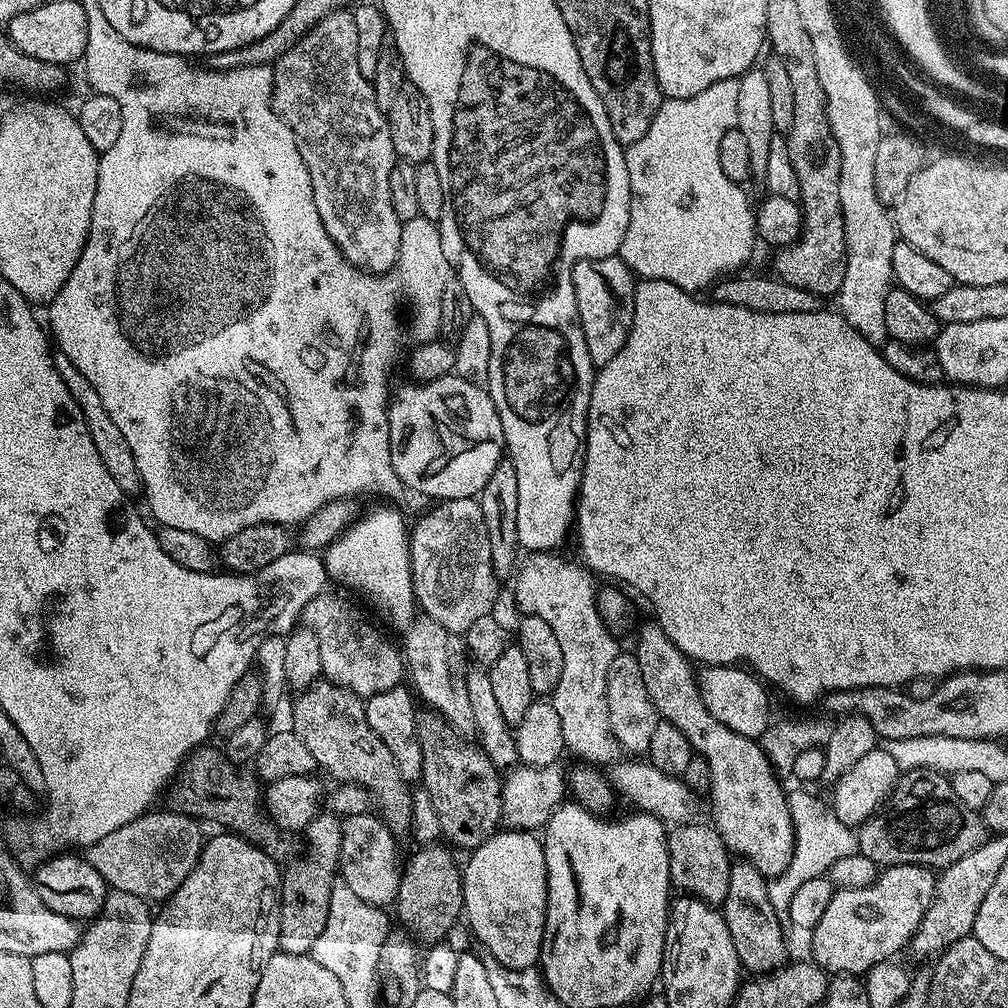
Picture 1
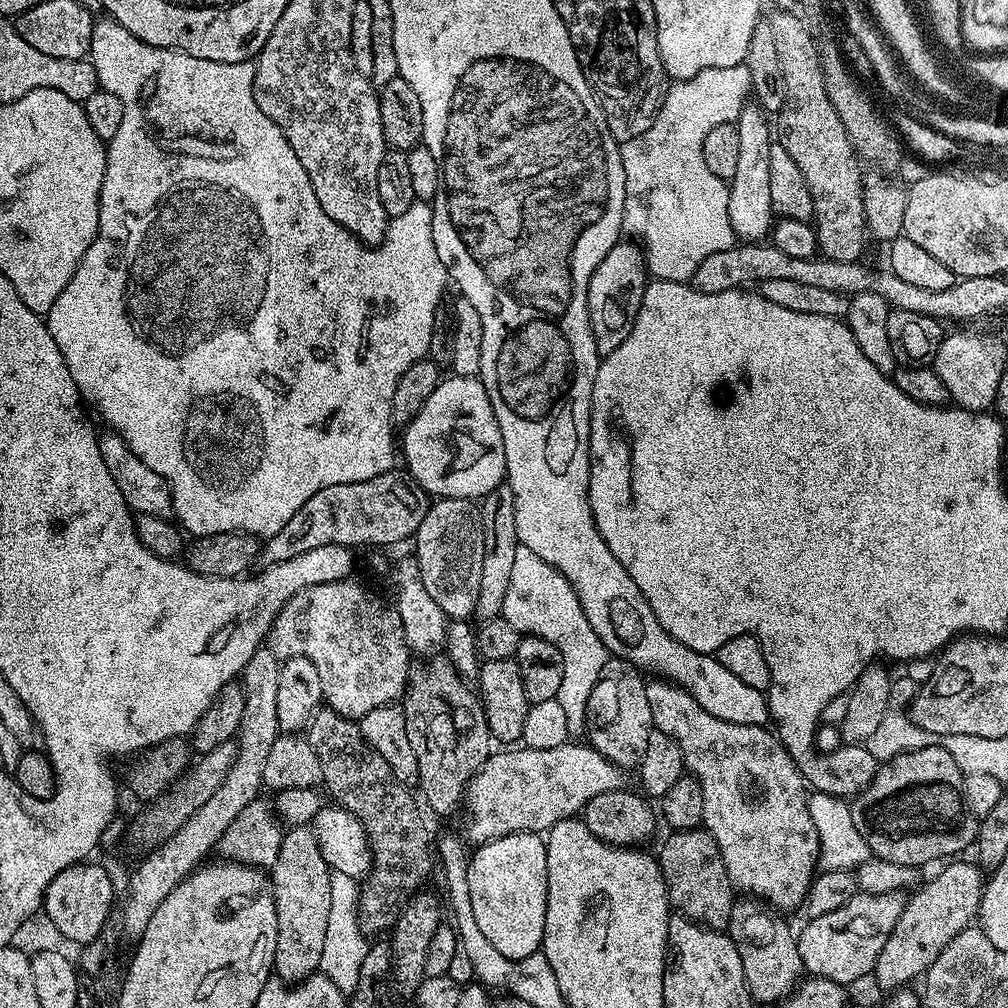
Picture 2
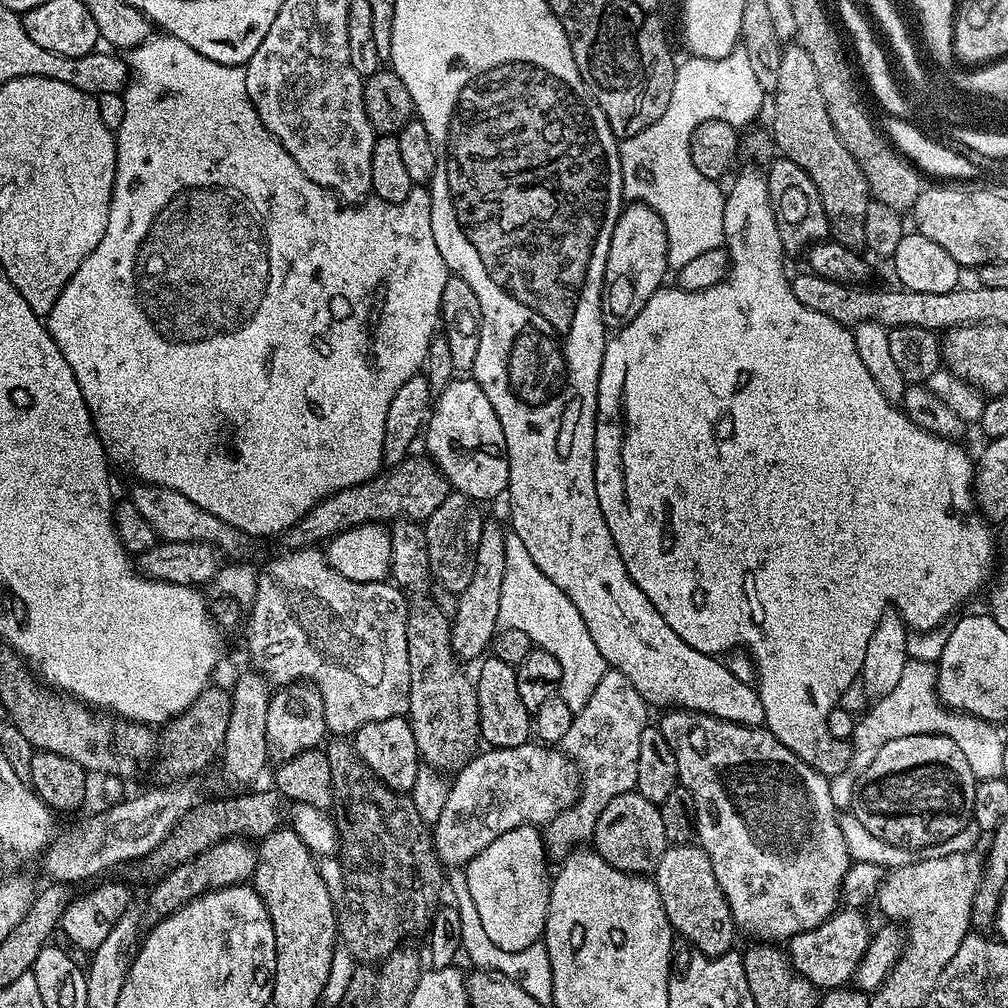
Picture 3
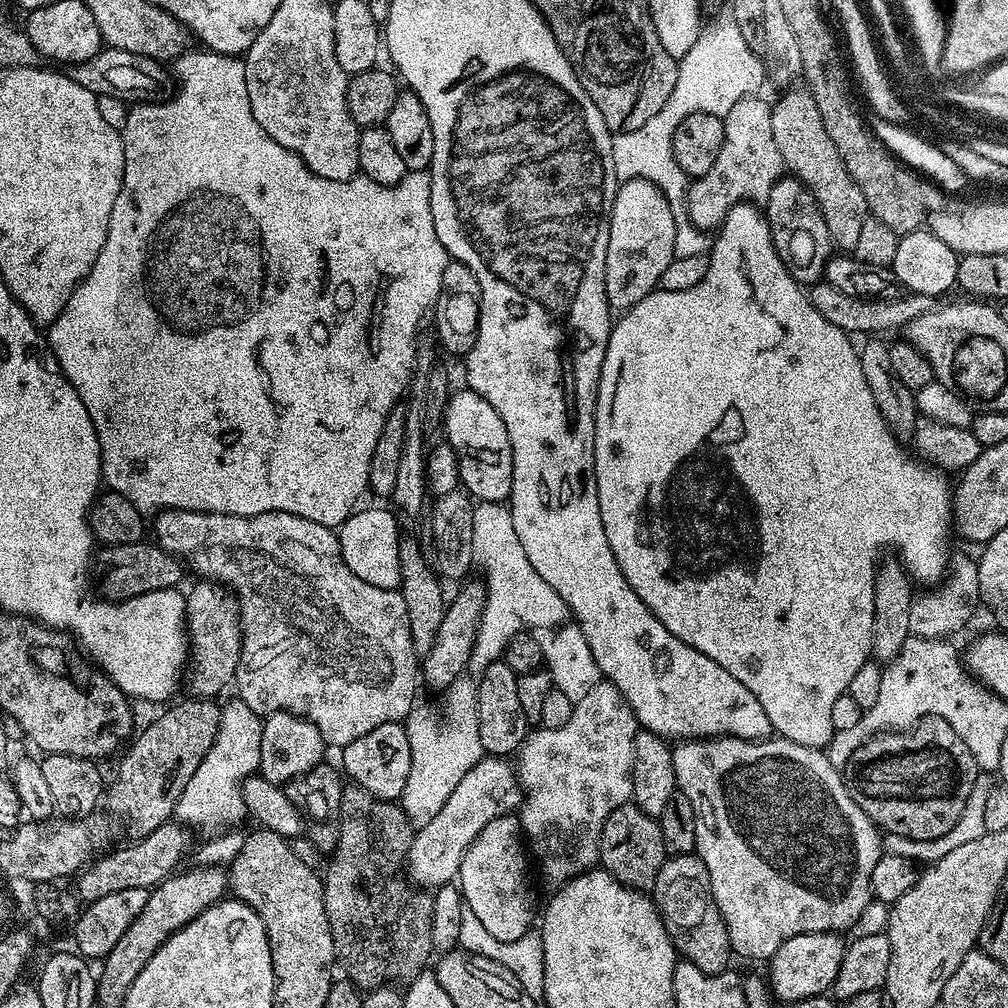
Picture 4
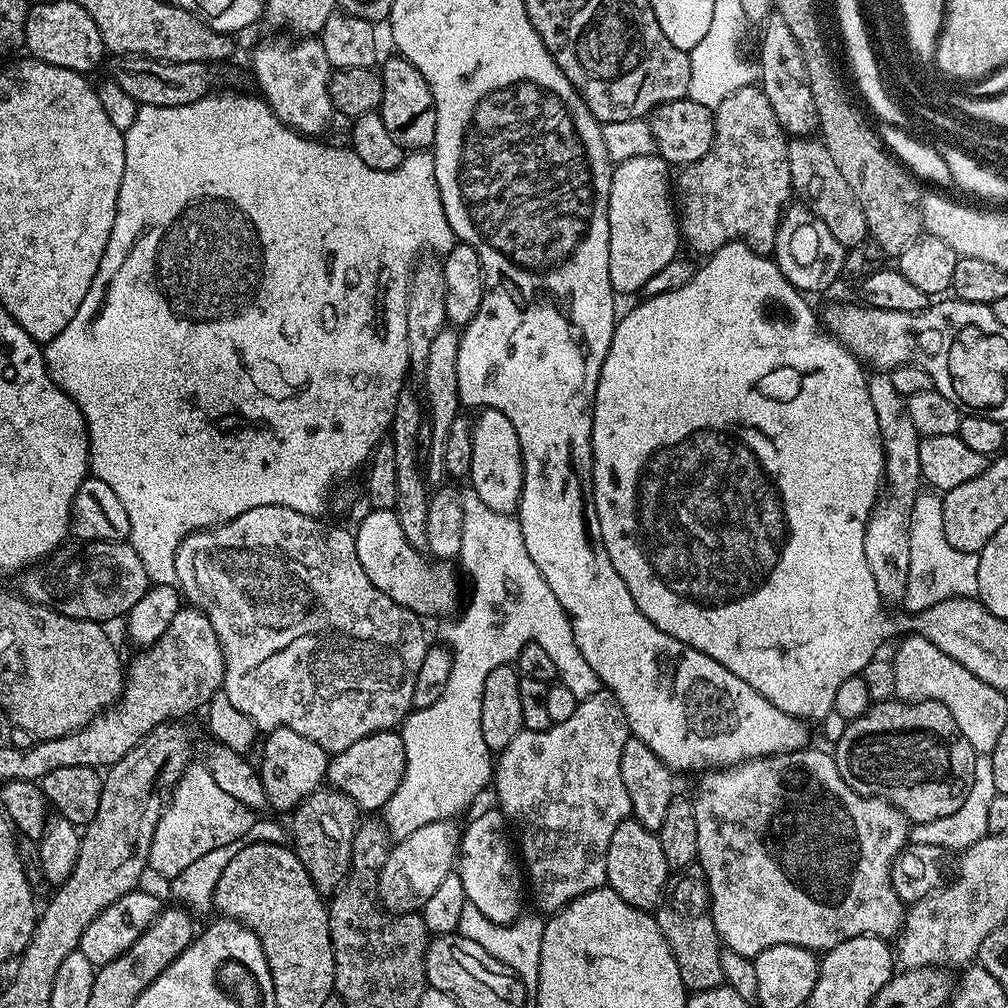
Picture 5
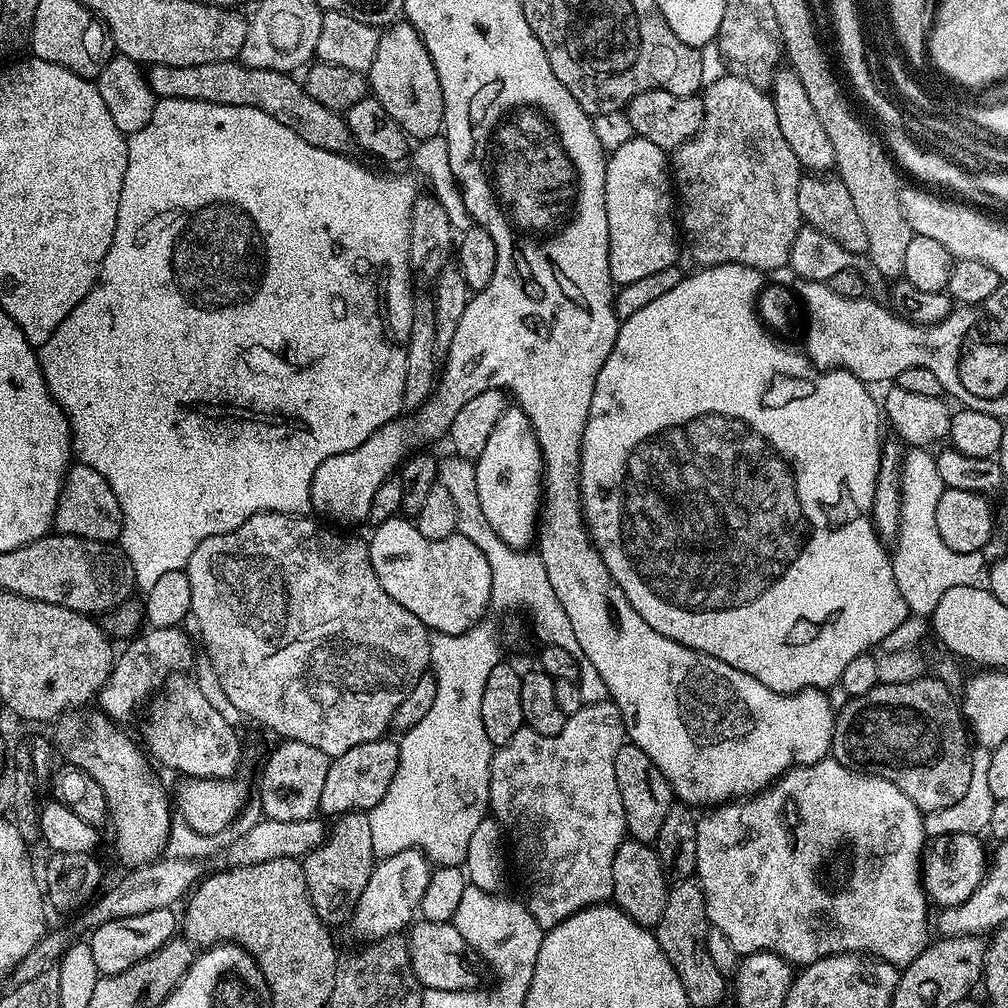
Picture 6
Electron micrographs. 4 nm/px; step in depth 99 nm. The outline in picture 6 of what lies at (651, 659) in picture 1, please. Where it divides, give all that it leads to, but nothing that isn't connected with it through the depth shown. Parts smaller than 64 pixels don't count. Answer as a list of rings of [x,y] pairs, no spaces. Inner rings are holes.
[[[831,758],[813,764],[798,764],[755,796],[737,798],[726,804],[709,807],[697,819],[696,837],[698,862],[695,879],[699,880],[704,891],[708,923],[711,927],[722,930],[726,938],[730,938],[730,946],[734,946],[736,952],[773,952],[793,966],[813,964],[822,958],[843,952],[863,952],[869,956],[877,956],[879,960],[903,970],[907,964],[914,962],[914,958],[918,958],[930,943],[930,901],[922,883],[922,853],[926,848],[924,817],[916,803],[906,798],[906,794],[902,794],[902,790],[898,790],[894,782],[884,780],[880,776],[857,772]]]

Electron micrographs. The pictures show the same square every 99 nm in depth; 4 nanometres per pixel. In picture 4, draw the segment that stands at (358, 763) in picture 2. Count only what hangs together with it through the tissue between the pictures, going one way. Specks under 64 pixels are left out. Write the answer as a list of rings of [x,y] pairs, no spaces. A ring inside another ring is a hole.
[[[349,783],[345,787],[344,793],[342,794],[342,802],[340,803],[340,841],[336,843],[335,852],[331,853],[330,860],[332,860],[332,865],[329,866],[328,873],[323,873],[322,879],[324,882],[326,918],[330,922],[330,930],[336,943],[336,959],[339,967],[344,967],[343,975],[361,990],[383,988],[389,982],[400,982],[396,980],[412,980],[427,966],[428,959],[430,959],[429,964],[433,959],[434,949],[432,939],[430,938],[430,922],[434,914],[433,893],[413,884],[404,873],[406,857],[412,845],[413,835],[414,825],[405,814],[404,809],[400,807],[399,803],[374,798],[374,794],[370,794],[365,788],[360,788],[353,783]]]

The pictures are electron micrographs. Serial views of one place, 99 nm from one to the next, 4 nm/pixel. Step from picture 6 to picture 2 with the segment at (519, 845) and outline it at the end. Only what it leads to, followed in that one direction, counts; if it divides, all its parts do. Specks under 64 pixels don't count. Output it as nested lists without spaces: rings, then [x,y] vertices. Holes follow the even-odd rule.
[[[609,658],[588,699],[587,743],[619,768],[631,770],[642,762],[646,742],[653,731],[650,702],[646,702],[646,680],[641,669],[629,660]]]

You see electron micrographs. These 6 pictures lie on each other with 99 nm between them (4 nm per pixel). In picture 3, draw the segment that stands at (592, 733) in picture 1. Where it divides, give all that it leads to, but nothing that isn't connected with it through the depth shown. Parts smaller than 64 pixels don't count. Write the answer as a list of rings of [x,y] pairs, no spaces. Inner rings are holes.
[[[505,531],[506,542],[506,575],[502,581],[502,603],[498,605],[500,628],[523,630],[533,645],[558,658],[558,666],[562,666],[562,682],[559,695],[570,706],[572,713],[582,710],[586,702],[590,702],[590,694],[594,694],[594,686],[602,682],[602,674],[609,671],[608,663],[602,658],[594,638],[590,638],[590,630],[586,630],[586,622],[582,622],[582,614],[578,614],[574,602],[538,570],[534,558],[530,558],[522,538],[514,531]]]

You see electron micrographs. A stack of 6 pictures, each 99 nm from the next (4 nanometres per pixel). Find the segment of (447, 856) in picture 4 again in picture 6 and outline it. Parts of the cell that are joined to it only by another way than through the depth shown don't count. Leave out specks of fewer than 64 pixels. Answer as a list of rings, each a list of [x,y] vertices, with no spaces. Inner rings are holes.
[[[418,848],[402,850],[402,854],[383,857],[372,869],[370,882],[366,882],[366,890],[358,898],[356,907],[350,916],[350,925],[365,941],[381,940],[387,936],[403,933],[417,919],[422,902],[422,894],[426,891],[426,882],[430,882],[433,865],[427,856]]]

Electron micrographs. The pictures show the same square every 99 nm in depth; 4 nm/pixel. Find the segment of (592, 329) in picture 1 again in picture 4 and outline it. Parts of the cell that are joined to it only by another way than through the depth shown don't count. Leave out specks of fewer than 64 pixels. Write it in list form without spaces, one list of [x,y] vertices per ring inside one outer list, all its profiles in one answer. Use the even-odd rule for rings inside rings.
[[[626,180],[616,189],[614,206],[610,214],[610,238],[606,242],[606,298],[609,309],[633,308],[642,298],[657,291],[666,266],[675,260],[674,234],[676,216],[670,202],[645,180]]]

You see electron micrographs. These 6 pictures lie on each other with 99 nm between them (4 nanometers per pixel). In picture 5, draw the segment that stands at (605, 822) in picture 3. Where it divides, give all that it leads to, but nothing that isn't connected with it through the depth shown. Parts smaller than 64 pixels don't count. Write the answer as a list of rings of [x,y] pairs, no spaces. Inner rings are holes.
[[[623,820],[618,829],[614,830],[610,846],[606,850],[606,874],[607,887],[613,888],[622,902],[643,912],[659,908],[661,900],[665,899],[670,875],[659,835],[646,830],[637,820]]]

